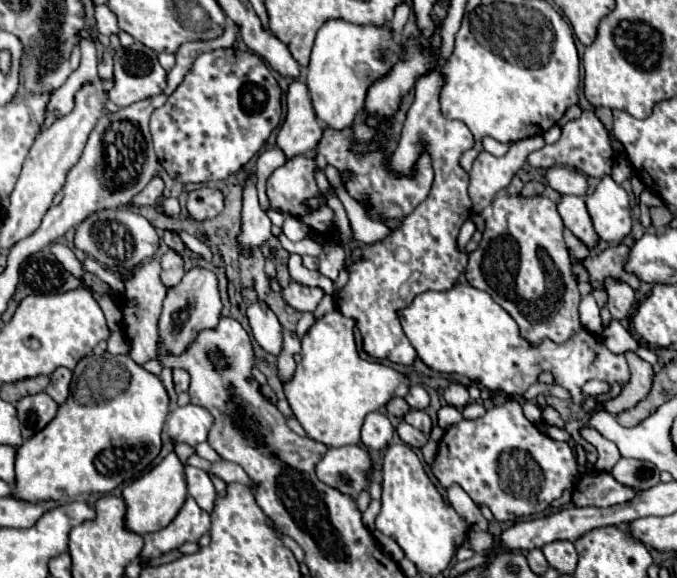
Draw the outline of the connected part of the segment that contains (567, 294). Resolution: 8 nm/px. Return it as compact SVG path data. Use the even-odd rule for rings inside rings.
M500 192L486 212L486 230L480 246L468 256L464 278L470 286L484 290L520 326L524 338L540 344L544 338L566 342L580 330L580 292L570 270L568 250L564 250L564 224L556 214L556 204L546 196L508 196ZM516 294L516 300L504 296Z

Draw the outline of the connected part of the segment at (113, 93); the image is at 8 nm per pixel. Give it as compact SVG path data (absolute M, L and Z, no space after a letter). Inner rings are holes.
M134 42L132 46L114 52L114 86L108 92L108 96L118 108L124 108L138 100L156 96L164 92L164 88L166 88L166 70L160 66L158 54L154 50L146 48L140 42Z

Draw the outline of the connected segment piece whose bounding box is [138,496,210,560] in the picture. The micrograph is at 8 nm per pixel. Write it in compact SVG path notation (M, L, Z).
M188 496L180 514L166 528L154 534L144 534L144 548L138 560L158 558L170 550L180 548L184 542L198 542L208 530L210 530L210 514L200 510L196 500Z

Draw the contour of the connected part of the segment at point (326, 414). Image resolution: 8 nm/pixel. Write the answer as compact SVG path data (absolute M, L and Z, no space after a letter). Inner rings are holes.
M338 308L318 318L306 332L302 362L292 382L284 384L286 398L298 422L312 440L326 446L348 446L360 442L360 426L370 412L380 410L392 396L404 398L408 378L398 370L360 358L354 342L354 318L346 318Z

